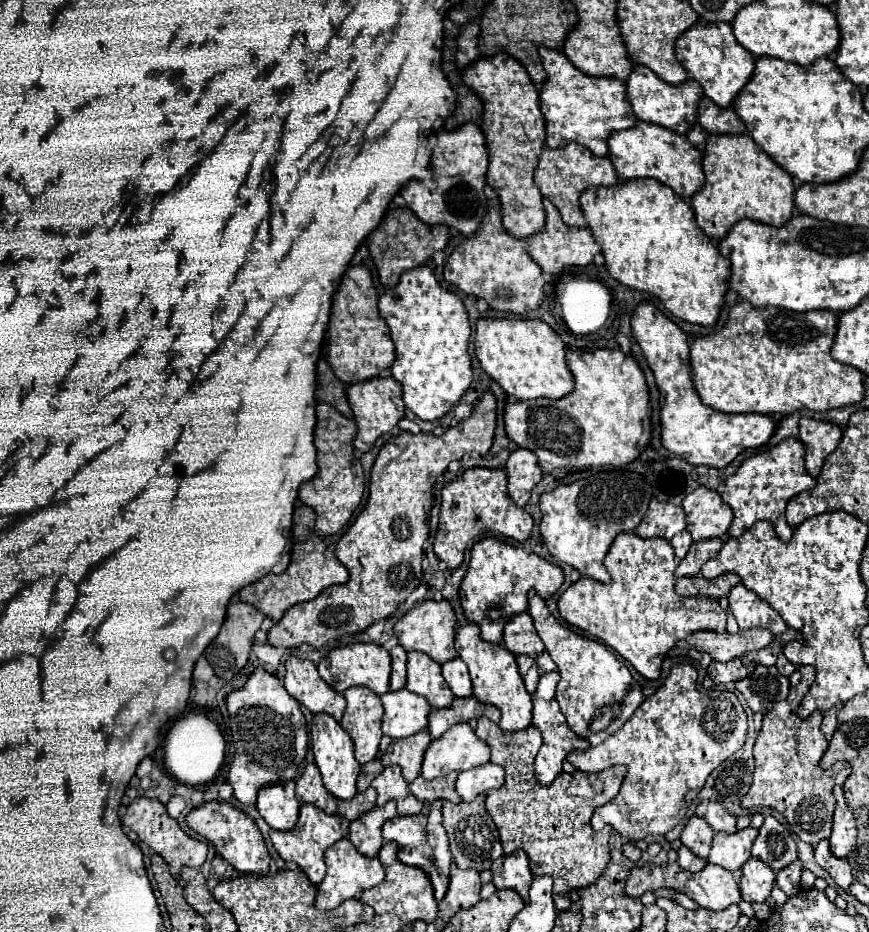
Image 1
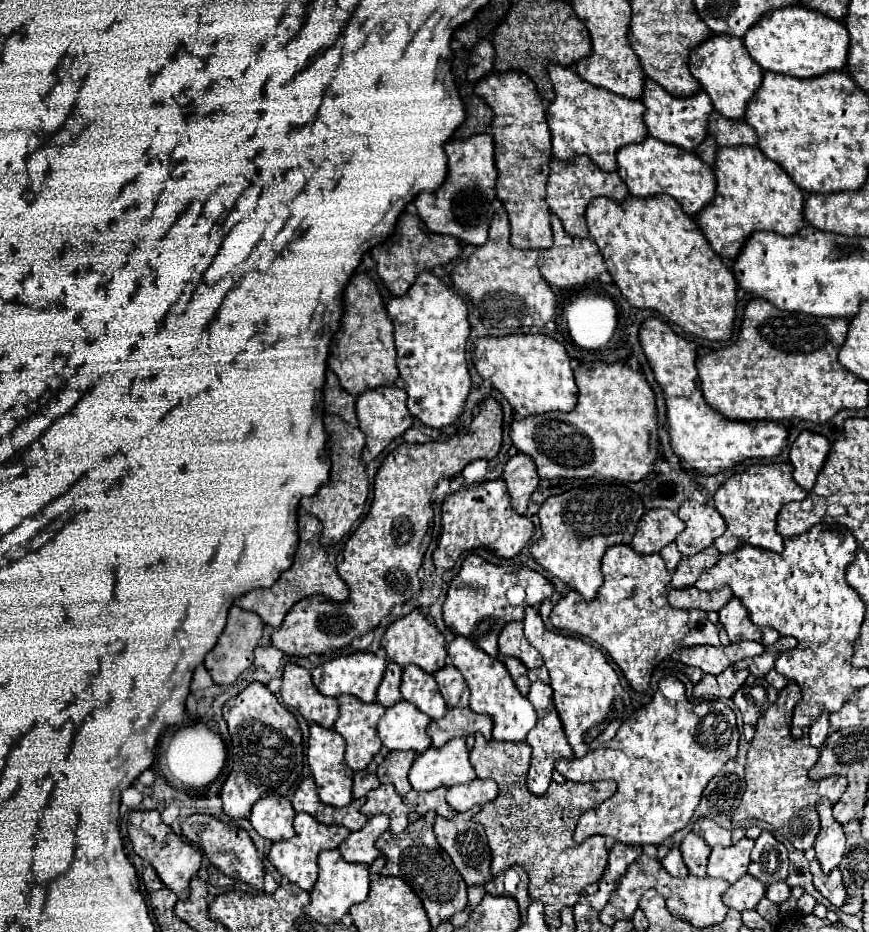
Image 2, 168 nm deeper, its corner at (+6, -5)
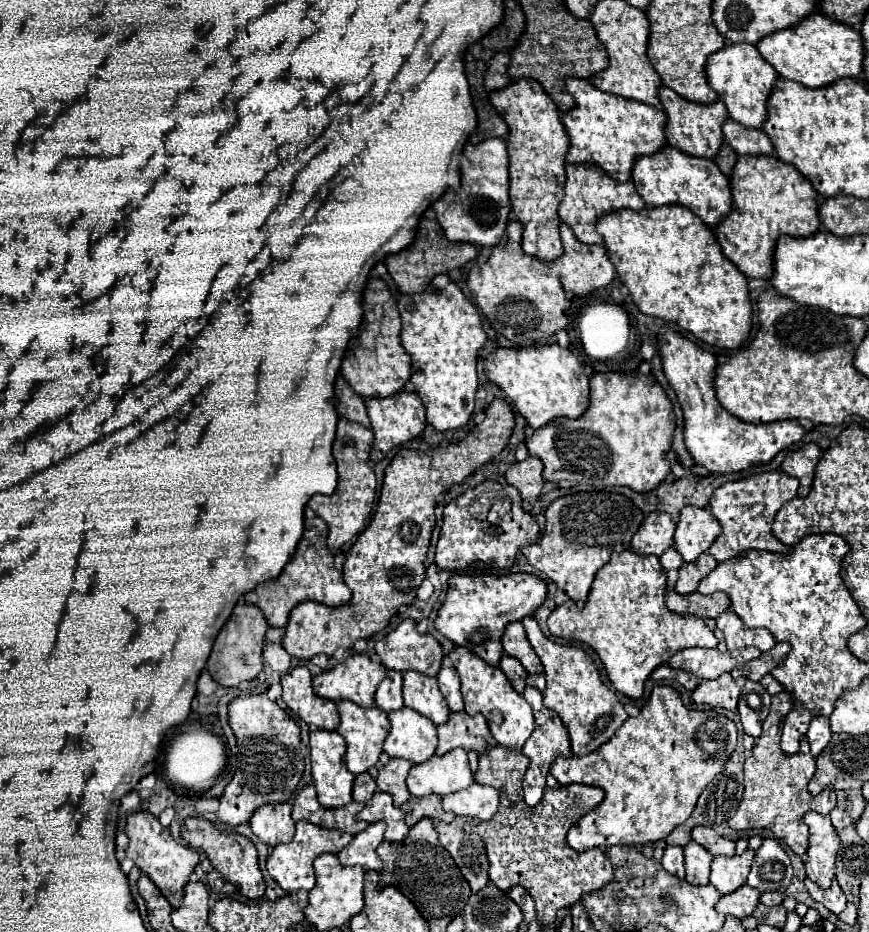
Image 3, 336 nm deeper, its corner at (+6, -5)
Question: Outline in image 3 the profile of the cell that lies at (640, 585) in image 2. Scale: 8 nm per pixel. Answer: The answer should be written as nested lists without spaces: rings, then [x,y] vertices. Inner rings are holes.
[[[631,549],[613,553],[611,561],[597,571],[585,607],[577,609],[571,599],[557,607],[547,619],[549,631],[555,637],[587,643],[599,655],[613,687],[639,699],[649,673],[665,665],[671,655],[687,647],[717,647],[717,637],[703,619],[673,615],[665,607],[665,581],[657,557],[643,557]]]

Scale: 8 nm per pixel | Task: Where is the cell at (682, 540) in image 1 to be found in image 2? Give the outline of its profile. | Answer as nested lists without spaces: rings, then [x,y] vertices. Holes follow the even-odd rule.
[[[669,543],[667,547],[661,549],[661,557],[663,557],[667,569],[669,569],[669,571],[675,571],[675,567],[677,567],[677,563],[679,563],[679,559],[681,559],[681,553],[679,553],[679,549],[677,549],[675,543]]]

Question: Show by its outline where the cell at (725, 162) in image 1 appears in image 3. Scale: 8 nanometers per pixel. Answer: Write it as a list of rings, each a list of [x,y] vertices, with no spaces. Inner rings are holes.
[[[749,155],[739,157],[731,175],[733,213],[717,227],[715,235],[727,259],[731,259],[747,277],[771,279],[773,251],[781,235],[811,237],[821,229],[819,193],[793,165],[777,157]]]

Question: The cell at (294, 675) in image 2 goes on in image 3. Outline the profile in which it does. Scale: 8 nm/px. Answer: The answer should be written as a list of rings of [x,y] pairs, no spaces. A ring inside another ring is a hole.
[[[293,667],[281,677],[283,701],[285,705],[299,715],[311,729],[337,729],[339,715],[333,701],[321,699],[311,689],[311,673],[307,667]]]

